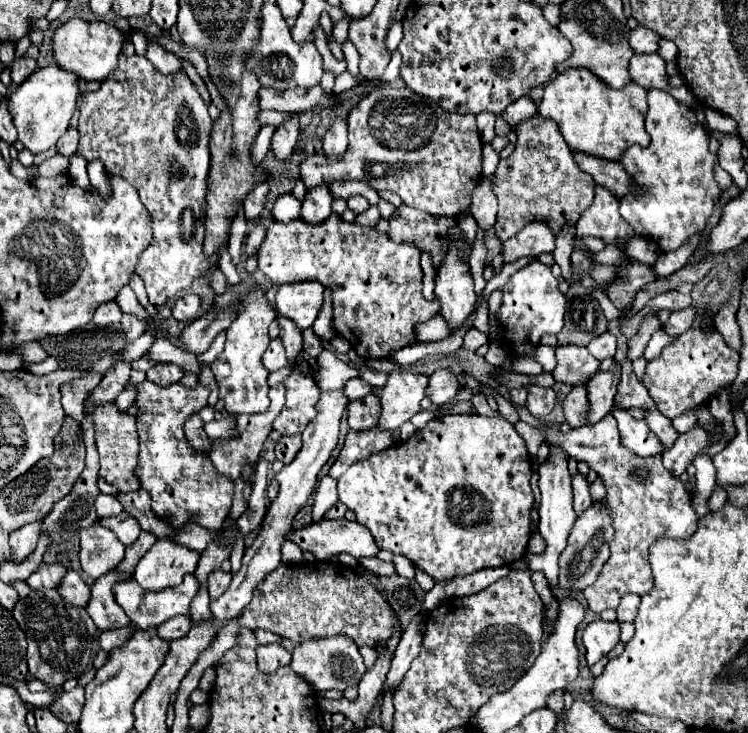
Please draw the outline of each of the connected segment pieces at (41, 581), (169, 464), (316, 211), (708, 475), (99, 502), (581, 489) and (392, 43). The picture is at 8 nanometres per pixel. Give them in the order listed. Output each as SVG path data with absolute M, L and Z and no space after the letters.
M42 562L40 568L28 578L28 586L32 590L46 590L46 588L58 588L62 584L62 578L66 576L66 566L60 562L54 564L46 564Z
M144 380L136 386L134 406L138 408L136 428L140 452L134 476L138 478L140 488L150 494L152 512L164 520L170 520L174 528L180 528L186 522L196 522L202 524L202 528L216 532L230 514L234 494L232 478L220 474L210 458L196 452L184 436L184 422L208 404L208 394L210 388L202 384L196 384L194 388L180 386L180 382L172 386L158 386Z
M320 184L312 190L308 190L302 210L300 210L300 220L308 222L308 224L324 222L332 214L330 204L332 204L332 196L330 196L330 192L326 192L326 186Z
M700 454L694 460L694 466L696 466L696 498L692 500L692 504L694 504L696 514L702 516L702 514L708 514L706 498L712 494L712 488L716 486L714 464L708 454Z
M102 492L96 496L94 506L96 506L96 514L100 518L104 518L104 516L118 516L120 512L124 512L122 504L118 504L118 500L114 496L108 496L108 494L102 494Z
M576 474L572 478L572 488L574 488L574 512L580 516L584 510L588 510L592 506L592 498L590 498L590 492L588 492L586 478Z
M394 22L390 26L390 30L388 30L388 34L386 34L386 40L384 40L384 44L386 44L386 48L388 48L390 54L398 48L400 40L402 40L402 22Z

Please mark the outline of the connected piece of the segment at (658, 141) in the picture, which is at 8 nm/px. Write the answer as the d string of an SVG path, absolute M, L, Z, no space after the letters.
M658 90L648 92L646 132L652 138L650 146L648 148L634 146L626 152L626 156L622 156L622 164L624 164L626 172L630 172L634 186L638 190L644 190L644 194L634 188L634 192L630 196L626 196L626 200L620 202L620 214L626 222L630 222L630 226L640 236L646 236L646 238L654 240L656 244L660 244L662 252L670 252L670 250L676 250L678 246L682 246L694 232L698 232L706 226L706 222L718 202L718 196L720 196L720 188L716 186L714 170L712 170L718 158L716 158L716 154L710 154L710 134L696 120L694 110L680 104L678 100L674 100L668 92L658 92Z

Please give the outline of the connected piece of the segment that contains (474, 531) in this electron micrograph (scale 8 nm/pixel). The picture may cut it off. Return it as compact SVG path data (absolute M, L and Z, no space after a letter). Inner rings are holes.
M480 414L438 416L438 418L430 420L422 430L416 430L410 440L400 442L398 446L386 448L382 452L376 452L374 456L370 456L370 460L362 460L358 464L352 464L348 468L348 472L344 472L338 478L338 496L356 514L358 522L372 532L378 548L388 550L392 554L406 556L418 570L432 576L434 582L444 582L444 580L452 580L456 576L468 576L468 574L478 572L482 568L506 566L506 564L512 564L514 560L524 556L524 552L528 548L528 538L530 538L530 508L534 504L534 494L530 490L530 476L532 476L530 454L526 450L524 440L516 434L516 430L510 422L502 420L500 416L486 418Z

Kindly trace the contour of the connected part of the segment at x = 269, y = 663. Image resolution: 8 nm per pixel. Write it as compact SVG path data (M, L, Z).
M266 644L256 648L258 654L258 668L260 672L274 672L280 666L290 664L290 652L282 644Z

